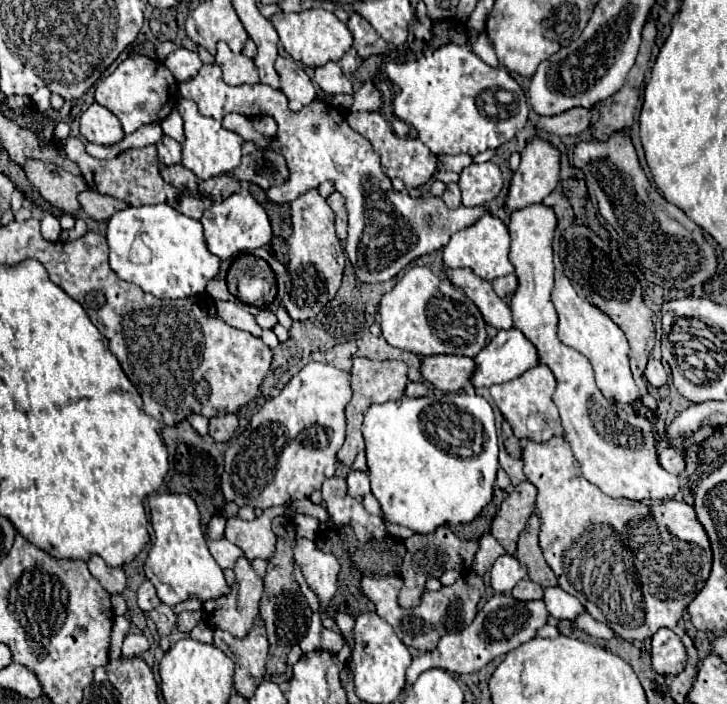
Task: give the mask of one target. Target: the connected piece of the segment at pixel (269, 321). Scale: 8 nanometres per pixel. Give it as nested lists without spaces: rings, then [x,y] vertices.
[[[259,309],[259,313],[255,315],[255,319],[257,319],[257,323],[263,329],[273,329],[277,325],[277,317],[269,309]]]

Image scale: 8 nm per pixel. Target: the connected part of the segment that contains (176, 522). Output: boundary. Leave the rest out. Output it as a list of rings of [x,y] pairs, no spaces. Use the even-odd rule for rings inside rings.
[[[155,493],[147,497],[147,503],[151,511],[151,525],[155,529],[155,543],[145,559],[143,569],[145,577],[155,585],[159,599],[173,607],[189,597],[207,601],[229,593],[221,567],[207,551],[195,501],[185,493]]]

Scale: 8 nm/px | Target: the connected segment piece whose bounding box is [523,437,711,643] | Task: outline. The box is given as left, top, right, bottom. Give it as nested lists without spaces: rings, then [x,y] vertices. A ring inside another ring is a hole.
[[[563,437],[547,443],[527,441],[523,447],[525,477],[537,487],[537,515],[541,519],[539,545],[547,565],[559,579],[559,587],[575,595],[587,613],[611,627],[623,641],[635,643],[655,635],[657,629],[675,629],[687,605],[703,589],[711,571],[711,545],[705,529],[695,517],[695,509],[683,501],[661,501],[647,507],[631,499],[613,499],[599,487],[591,485],[573,457],[571,445]]]

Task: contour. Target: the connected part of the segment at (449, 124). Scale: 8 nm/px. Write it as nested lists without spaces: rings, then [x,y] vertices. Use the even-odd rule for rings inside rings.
[[[445,45],[433,51],[429,57],[419,57],[411,63],[395,65],[397,71],[393,75],[393,83],[399,85],[399,95],[393,101],[395,115],[417,129],[419,139],[435,153],[435,155],[459,155],[467,153],[475,157],[485,149],[497,149],[511,141],[517,131],[521,131],[527,123],[529,107],[525,95],[517,81],[503,69],[491,69],[479,57],[471,53],[471,45]]]

